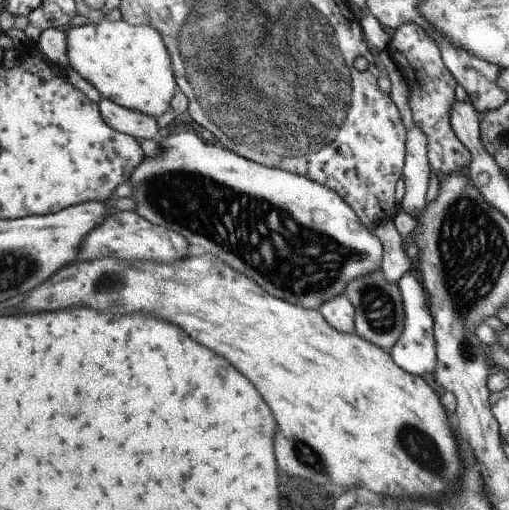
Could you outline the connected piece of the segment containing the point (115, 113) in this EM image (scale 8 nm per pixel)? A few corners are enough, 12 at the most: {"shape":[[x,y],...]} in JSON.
{"shape":[[104,98],[104,123],[137,141],[158,138],[153,117]]}

